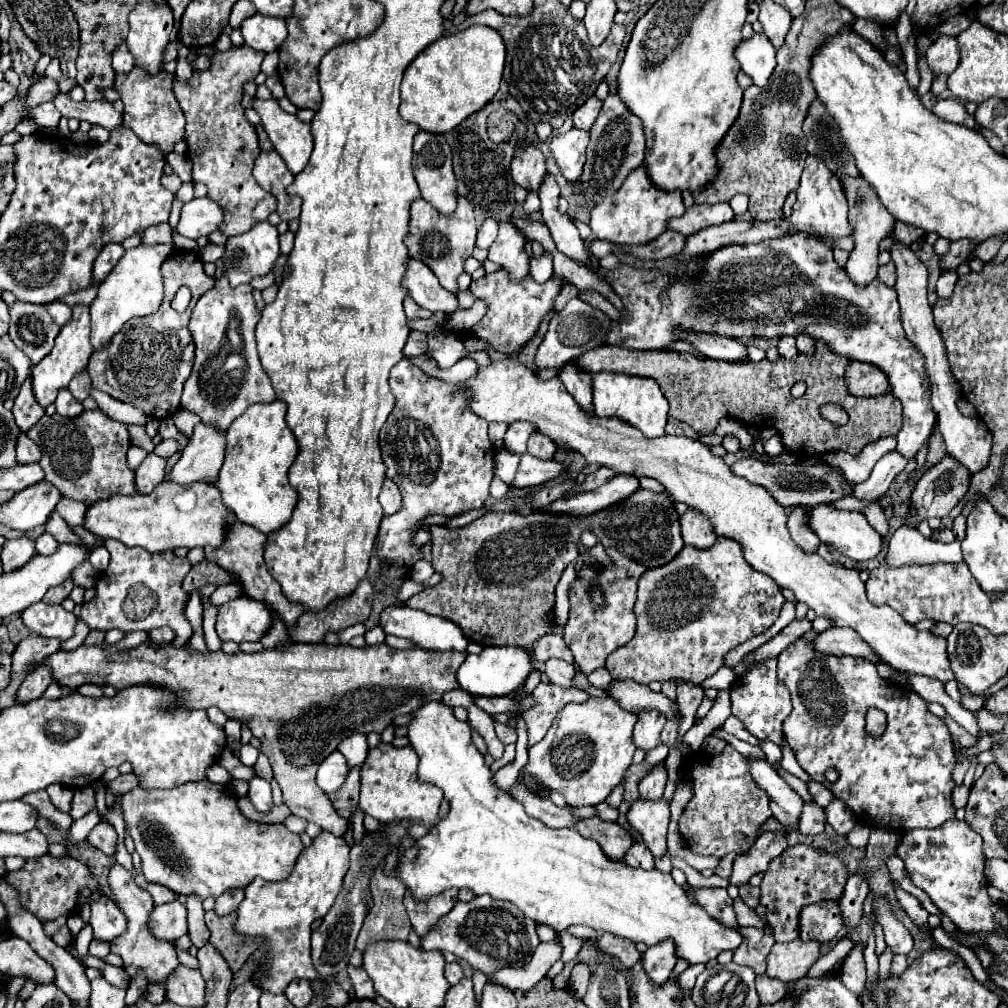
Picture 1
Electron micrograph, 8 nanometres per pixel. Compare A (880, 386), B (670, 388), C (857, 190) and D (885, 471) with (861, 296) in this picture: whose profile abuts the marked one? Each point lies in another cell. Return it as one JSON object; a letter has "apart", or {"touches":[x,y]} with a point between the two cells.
{"A":{"touches":[876,366]},"B":{"touches":[634,349]},"C":{"touches":[856,282]},"D":{"touches":[900,455]}}

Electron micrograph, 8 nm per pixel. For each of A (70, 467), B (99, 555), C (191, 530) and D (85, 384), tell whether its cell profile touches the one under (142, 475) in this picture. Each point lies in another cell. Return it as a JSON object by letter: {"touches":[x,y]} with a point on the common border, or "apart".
{"A":{"touches":[135,482]},"B":"apart","C":{"touches":[152,490]},"D":"apart"}

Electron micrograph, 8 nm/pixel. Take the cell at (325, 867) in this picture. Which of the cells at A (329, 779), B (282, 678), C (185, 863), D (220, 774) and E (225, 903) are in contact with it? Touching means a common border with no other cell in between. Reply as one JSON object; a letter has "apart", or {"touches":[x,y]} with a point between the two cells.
{"A":"apart","B":{"touches":[333,833]},"C":{"touches":[279,879]},"D":"apart","E":{"touches":[242,900]}}

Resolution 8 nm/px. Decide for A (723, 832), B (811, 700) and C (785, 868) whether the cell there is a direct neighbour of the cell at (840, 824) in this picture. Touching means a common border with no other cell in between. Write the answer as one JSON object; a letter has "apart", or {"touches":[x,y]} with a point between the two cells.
{"A":"apart","B":{"touches":[847,806]},"C":"apart"}

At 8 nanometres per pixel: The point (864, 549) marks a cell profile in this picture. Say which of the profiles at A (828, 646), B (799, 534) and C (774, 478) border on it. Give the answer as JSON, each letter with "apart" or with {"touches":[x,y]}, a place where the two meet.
{"A":"apart","B":{"touches":[811,527]},"C":{"touches":[818,506]}}

